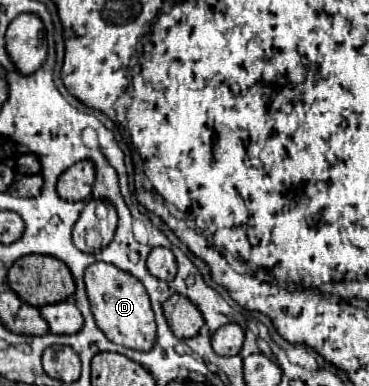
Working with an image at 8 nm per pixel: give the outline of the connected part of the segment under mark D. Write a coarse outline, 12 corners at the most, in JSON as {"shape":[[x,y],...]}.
{"shape":[[113,264],[85,270],[95,322],[111,342],[153,348],[143,284]]}

